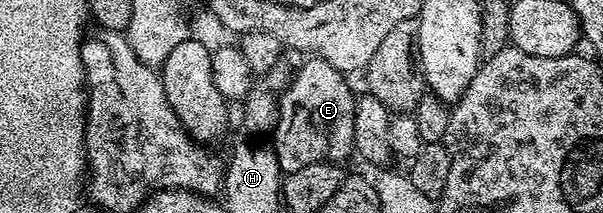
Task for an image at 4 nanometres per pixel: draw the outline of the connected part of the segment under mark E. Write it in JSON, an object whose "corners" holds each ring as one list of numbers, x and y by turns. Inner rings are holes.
{"corners":[[315,57,304,61,300,72,292,79,292,84,285,89,284,95,278,99,278,114,274,128,276,143,274,150,280,163,281,172,287,173,306,169,306,165,315,163,340,163,354,151,354,113,356,112,357,96,352,95,352,87,347,83,345,72,334,69,326,61]]}

